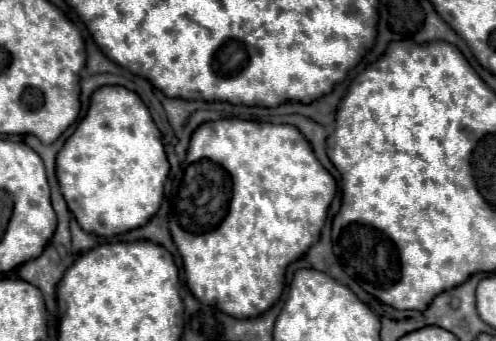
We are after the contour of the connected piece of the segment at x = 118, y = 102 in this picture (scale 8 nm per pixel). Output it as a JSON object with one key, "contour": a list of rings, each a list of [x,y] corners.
{"contour":[[[103,86],[91,96],[87,116],[79,122],[77,130],[67,138],[57,156],[57,180],[69,210],[85,232],[105,238],[147,224],[161,206],[167,174],[169,162],[161,144],[161,132],[157,130],[143,100],[123,86]]]}

